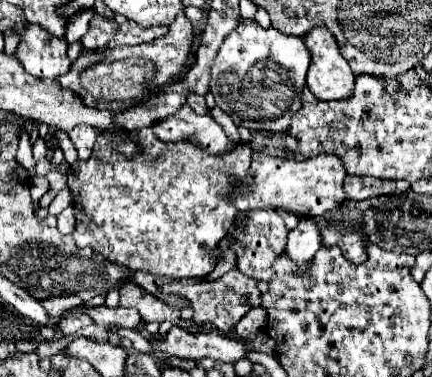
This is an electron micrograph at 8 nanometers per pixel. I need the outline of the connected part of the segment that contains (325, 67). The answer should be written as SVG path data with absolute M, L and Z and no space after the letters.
M324 26L312 28L304 36L304 42L312 54L306 76L310 92L324 102L350 98L354 90L354 74L340 54L334 34Z

